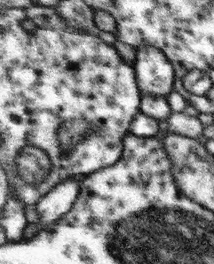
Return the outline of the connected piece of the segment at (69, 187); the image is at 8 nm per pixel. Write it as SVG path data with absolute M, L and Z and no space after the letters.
M81 178L68 179L37 202L37 211L41 216L38 223L40 230L44 230L48 224L63 220L64 215L73 209L80 195L80 183Z

